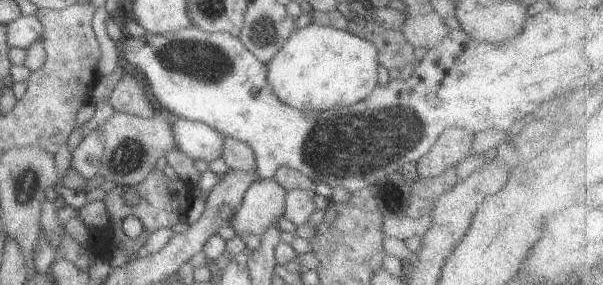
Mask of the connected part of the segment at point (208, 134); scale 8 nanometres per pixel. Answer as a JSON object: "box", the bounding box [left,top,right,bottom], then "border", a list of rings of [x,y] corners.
{"box":[171,117,222,163],"border":[[[179,117],[171,119],[171,134],[173,135],[174,146],[192,161],[195,159],[204,160],[206,163],[217,158],[221,154],[222,136],[199,121],[189,121]]]}

